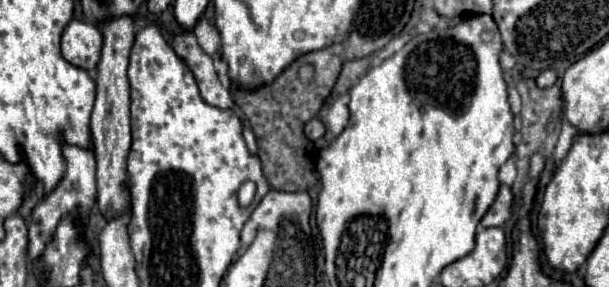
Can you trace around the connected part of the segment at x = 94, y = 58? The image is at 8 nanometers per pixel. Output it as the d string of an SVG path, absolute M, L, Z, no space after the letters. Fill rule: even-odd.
M72 20L62 34L62 56L88 72L96 70L102 56L100 28L84 20Z

